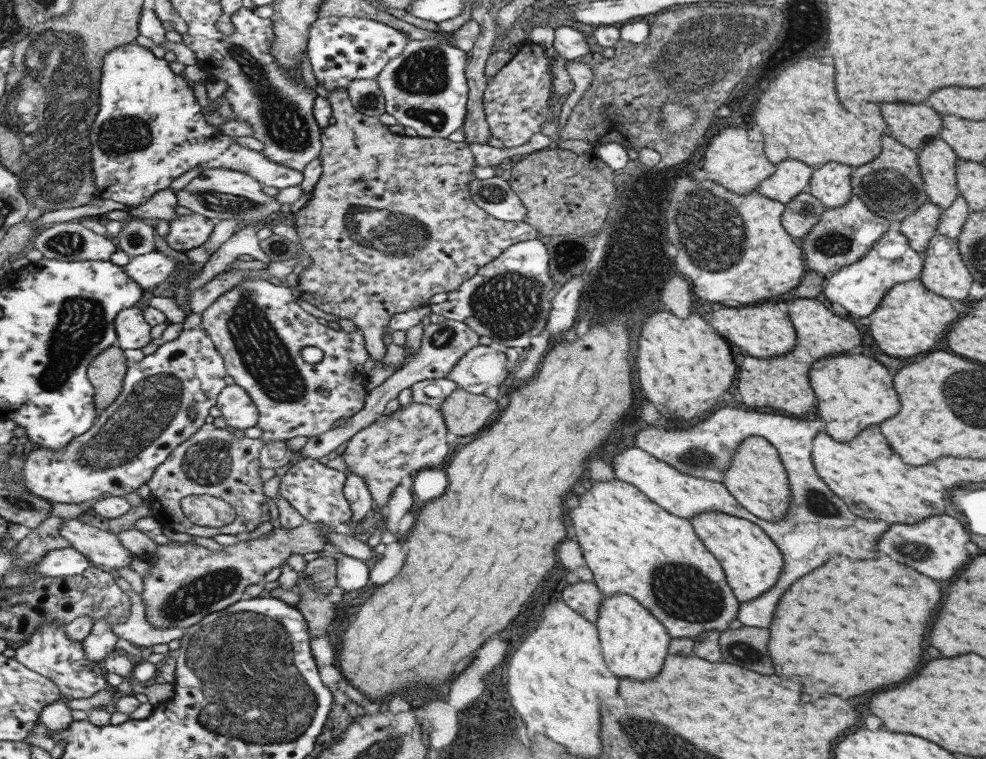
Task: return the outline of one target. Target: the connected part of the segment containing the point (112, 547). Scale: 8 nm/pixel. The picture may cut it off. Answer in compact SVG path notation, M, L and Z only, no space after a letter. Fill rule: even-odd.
M76 518L65 521L60 533L62 544L79 549L92 564L102 564L114 570L131 566L133 557L138 558L123 545L121 535L84 524Z

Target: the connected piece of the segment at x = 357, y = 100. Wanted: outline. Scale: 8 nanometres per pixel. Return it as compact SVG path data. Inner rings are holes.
M355 79L346 86L351 106L365 116L378 117L385 112L384 98L373 79Z

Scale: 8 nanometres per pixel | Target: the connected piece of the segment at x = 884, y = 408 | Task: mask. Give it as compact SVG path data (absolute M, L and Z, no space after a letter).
M859 351L832 354L812 362L808 383L816 400L817 418L823 424L823 430L833 440L845 442L866 426L878 425L891 418L899 408L891 380L883 365Z

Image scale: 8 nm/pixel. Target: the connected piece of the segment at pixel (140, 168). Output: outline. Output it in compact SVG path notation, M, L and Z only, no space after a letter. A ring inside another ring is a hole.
M131 44L117 47L105 57L100 84L100 109L97 122L93 123L93 174L96 176L96 196L121 202L126 206L145 204L153 194L171 186L175 178L185 174L191 168L231 169L251 175L262 186L274 186L277 189L300 184L301 171L281 166L260 152L237 145L231 135L224 134L220 126L209 125L202 112L199 100L195 98L192 84L177 74L170 63L157 58L150 49Z

